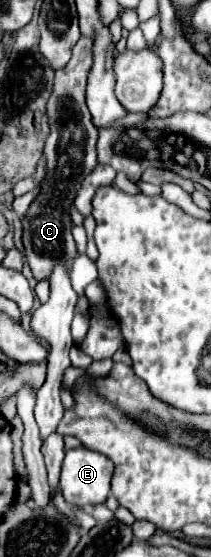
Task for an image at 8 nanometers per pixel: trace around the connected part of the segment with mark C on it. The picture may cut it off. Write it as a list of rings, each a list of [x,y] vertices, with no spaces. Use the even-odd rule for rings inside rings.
[[[81,37],[77,41],[73,57],[65,69],[55,71],[53,93],[47,101],[47,119],[49,119],[49,135],[45,141],[45,159],[47,159],[47,177],[41,183],[41,191],[33,205],[29,207],[29,215],[23,221],[23,245],[27,263],[35,275],[35,279],[47,279],[49,269],[53,269],[53,261],[65,261],[65,265],[73,265],[77,257],[75,241],[71,237],[71,219],[67,207],[71,207],[75,191],[81,187],[83,175],[87,175],[97,165],[97,127],[93,125],[91,113],[85,105],[85,85],[87,73],[93,63],[91,41]]]

